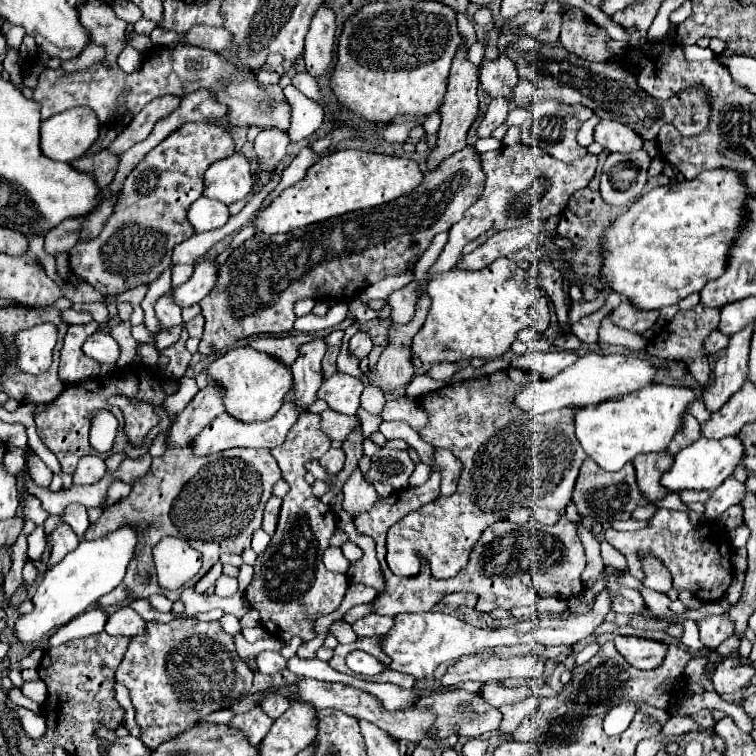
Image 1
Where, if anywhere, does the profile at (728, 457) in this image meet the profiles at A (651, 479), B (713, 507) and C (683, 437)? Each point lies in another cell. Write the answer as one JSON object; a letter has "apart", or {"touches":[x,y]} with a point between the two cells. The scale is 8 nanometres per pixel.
{"A":{"touches":[661,476]},"B":{"touches":[721,483]},"C":{"touches":[685,447]}}

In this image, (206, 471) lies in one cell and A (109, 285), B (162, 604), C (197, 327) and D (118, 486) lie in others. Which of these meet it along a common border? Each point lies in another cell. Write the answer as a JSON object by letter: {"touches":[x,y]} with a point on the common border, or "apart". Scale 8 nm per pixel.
{"A":"apart","B":{"touches":[163,595]},"C":"apart","D":{"touches":[121,499]}}

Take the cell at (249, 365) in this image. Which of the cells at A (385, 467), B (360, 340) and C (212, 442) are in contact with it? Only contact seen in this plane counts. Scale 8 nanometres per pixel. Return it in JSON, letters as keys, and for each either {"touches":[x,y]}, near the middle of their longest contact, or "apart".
{"A":"apart","B":"apart","C":{"touches":[257,420]}}

